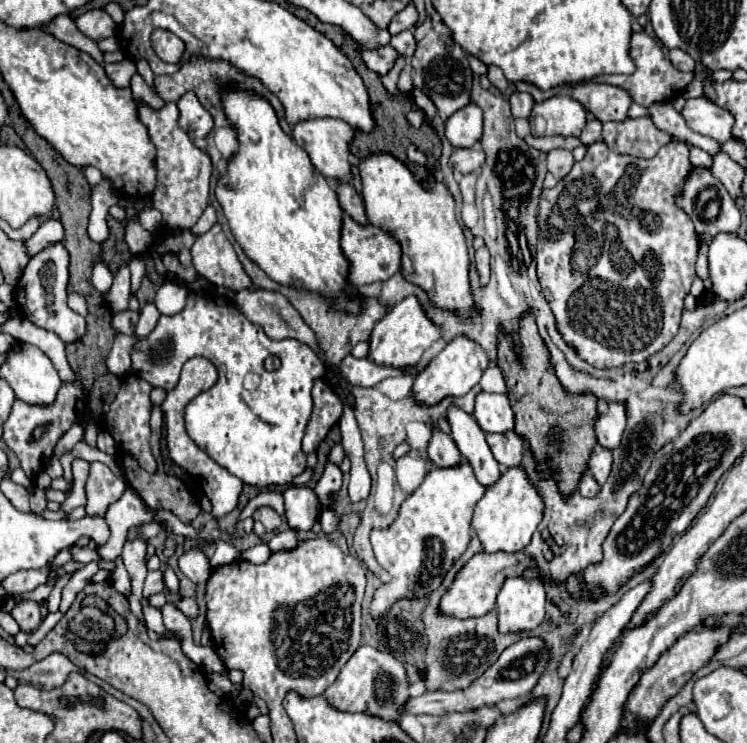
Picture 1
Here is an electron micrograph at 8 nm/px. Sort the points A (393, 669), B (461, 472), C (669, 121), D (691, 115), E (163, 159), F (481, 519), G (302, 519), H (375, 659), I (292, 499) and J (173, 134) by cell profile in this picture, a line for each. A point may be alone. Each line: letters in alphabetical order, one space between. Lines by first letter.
A H
B
C
D
E J
F
G I

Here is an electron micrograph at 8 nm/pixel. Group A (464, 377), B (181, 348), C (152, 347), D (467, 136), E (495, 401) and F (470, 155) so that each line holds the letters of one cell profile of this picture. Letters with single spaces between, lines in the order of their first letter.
A
B C
D
E
F

